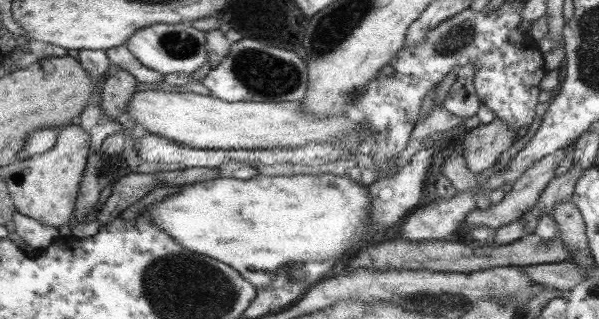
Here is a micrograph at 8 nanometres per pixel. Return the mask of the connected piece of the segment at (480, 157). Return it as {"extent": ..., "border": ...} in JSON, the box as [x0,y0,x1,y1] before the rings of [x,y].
{"extent":[462,118,517,174],"border":[[[495,118],[488,124],[467,130],[463,140],[462,156],[470,172],[480,174],[495,166],[497,158],[511,148],[517,131],[511,130],[507,122]]]}

